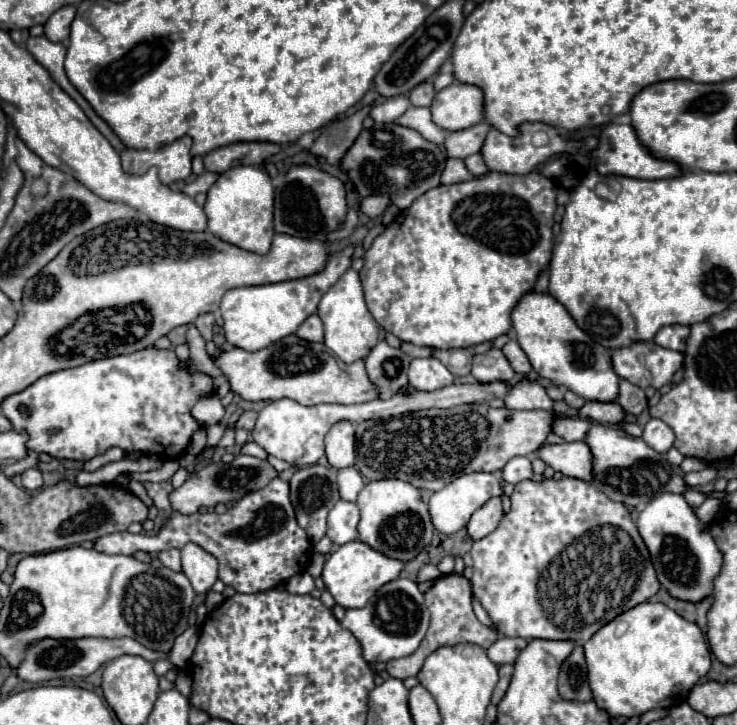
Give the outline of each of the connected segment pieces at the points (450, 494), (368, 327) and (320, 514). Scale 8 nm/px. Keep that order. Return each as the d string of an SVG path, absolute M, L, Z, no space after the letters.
M470 473L470 475L462 475L458 477L456 481L448 483L444 489L436 491L430 501L428 501L428 507L430 507L430 517L432 517L432 523L434 527L440 531L440 533L456 533L460 531L462 527L466 527L470 515L480 509L486 501L490 501L492 497L498 497L502 493L502 487L498 483L498 479L492 475L492 473Z
M348 269L322 297L318 305L318 317L324 323L324 345L344 363L354 363L358 359L366 359L370 349L378 343L378 323L370 315L358 273Z
M310 465L298 469L290 479L290 501L296 511L298 525L308 533L312 543L318 543L326 535L326 517L330 509L340 501L336 485L336 469L324 465Z

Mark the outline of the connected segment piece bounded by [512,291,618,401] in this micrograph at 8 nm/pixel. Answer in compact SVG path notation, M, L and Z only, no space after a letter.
M528 291L512 311L512 327L518 345L524 349L540 377L546 377L554 385L562 385L588 401L618 399L618 375L612 369L608 349L600 343L594 345L594 341L574 323L566 307L550 293Z

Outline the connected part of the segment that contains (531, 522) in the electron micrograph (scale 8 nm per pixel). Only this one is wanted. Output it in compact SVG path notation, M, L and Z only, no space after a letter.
M572 477L540 483L520 481L510 501L512 507L500 525L472 545L472 593L488 611L494 627L506 637L522 637L526 641L574 639L576 643L584 643L602 625L650 599L660 589L648 549L630 511L616 501L608 501L592 483Z

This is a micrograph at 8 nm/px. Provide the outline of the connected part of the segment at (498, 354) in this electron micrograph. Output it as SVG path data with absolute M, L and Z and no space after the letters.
M490 349L482 355L474 355L472 377L480 383L490 383L490 381L512 381L516 379L516 373L500 349Z

